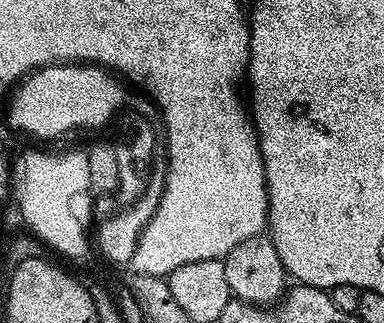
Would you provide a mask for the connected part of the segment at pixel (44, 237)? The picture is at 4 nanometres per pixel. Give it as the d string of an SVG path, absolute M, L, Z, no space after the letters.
M29 149L23 153L17 171L16 193L18 192L20 212L31 228L29 231L49 249L52 247L70 258L85 259L89 255L86 250L85 233L92 229L94 220L94 216L90 212L90 198L87 196L91 161L90 156L80 158L79 154L61 155L57 153L55 155L43 155L42 152L35 154L32 149Z

